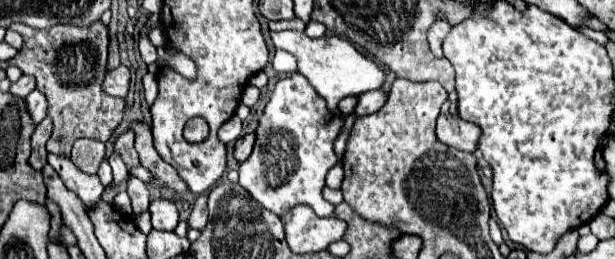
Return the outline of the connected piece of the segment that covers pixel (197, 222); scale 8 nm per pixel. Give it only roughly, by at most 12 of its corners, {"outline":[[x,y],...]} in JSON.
{"outline":[[200,194],[188,220],[190,228],[204,230],[208,222],[208,194]]}

